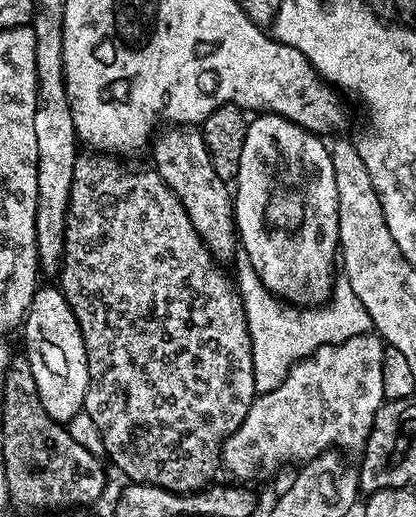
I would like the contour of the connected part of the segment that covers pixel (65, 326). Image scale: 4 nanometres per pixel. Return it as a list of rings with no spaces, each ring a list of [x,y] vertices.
[[[38,288],[33,295],[33,306],[25,315],[24,329],[23,356],[29,362],[31,375],[35,375],[39,399],[52,421],[68,423],[84,410],[89,386],[89,364],[81,328],[60,288]]]

